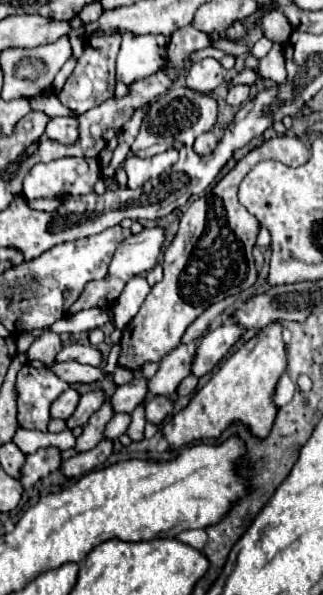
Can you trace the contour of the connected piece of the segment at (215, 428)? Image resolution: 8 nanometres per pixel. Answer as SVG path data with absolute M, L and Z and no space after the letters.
M271 323L263 327L253 339L249 339L241 349L237 349L209 379L209 383L195 393L189 405L163 425L163 435L167 437L169 447L177 449L203 437L219 437L233 421L247 423L257 437L267 437L277 415L273 401L275 385L285 373L285 367L287 359L281 325Z

